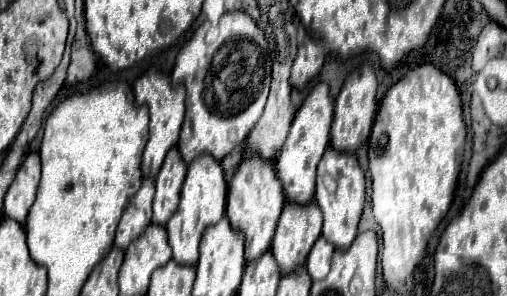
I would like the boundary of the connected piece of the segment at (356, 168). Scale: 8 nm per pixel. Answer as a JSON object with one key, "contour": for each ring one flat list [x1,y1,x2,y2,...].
{"contour":[[328,146,320,164,318,164,318,178,316,178,316,194,314,200,318,202,324,214,324,228,322,236,334,244,336,248,348,248,358,232,358,222,362,216,366,198,366,178,356,160,356,154,336,152,336,148]]}

